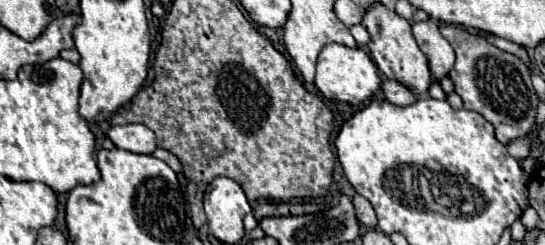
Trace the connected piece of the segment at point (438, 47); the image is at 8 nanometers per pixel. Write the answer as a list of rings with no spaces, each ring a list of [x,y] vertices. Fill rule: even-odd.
[[[431,19],[421,21],[421,23],[413,23],[413,35],[415,35],[419,49],[425,53],[425,57],[429,61],[433,81],[439,83],[453,69],[453,63],[455,63],[453,47],[441,35],[439,25]]]

